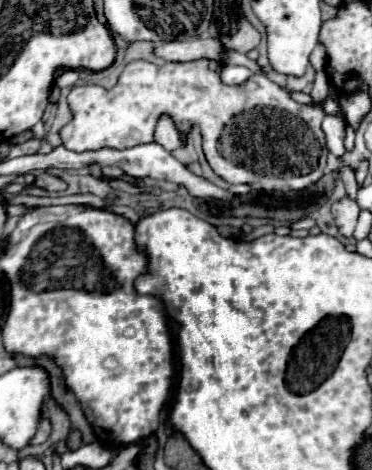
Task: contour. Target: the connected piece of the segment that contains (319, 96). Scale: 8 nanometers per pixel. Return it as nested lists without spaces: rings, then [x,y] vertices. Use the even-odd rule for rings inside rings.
[[[319,72],[315,76],[315,84],[313,84],[313,98],[315,98],[315,102],[321,102],[327,98],[327,94],[329,94],[327,76],[325,76],[325,72]]]

